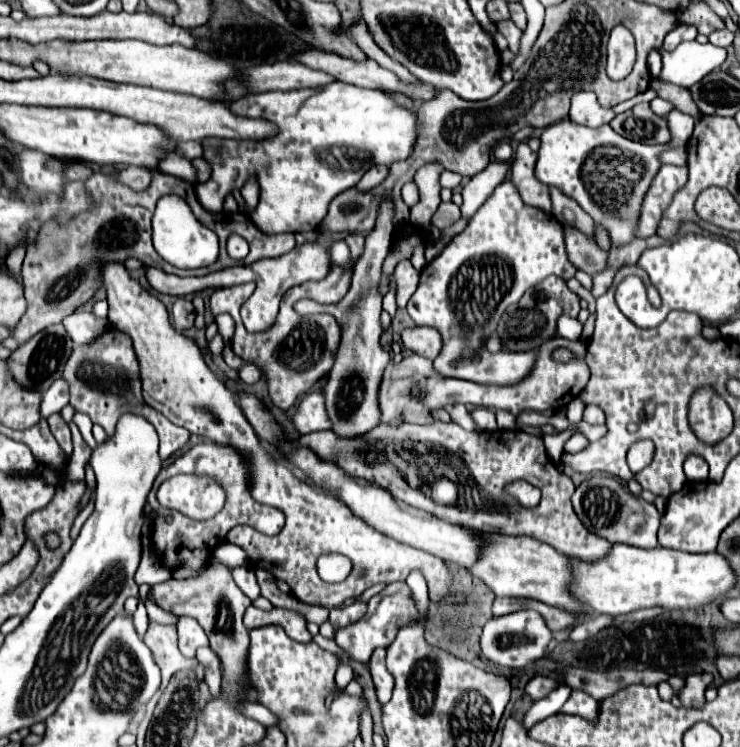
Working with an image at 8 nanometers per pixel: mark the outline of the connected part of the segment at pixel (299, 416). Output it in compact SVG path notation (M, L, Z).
M313 388L311 392L307 392L301 398L297 412L293 414L291 420L299 434L309 434L315 430L331 430L331 420L327 416L323 388Z

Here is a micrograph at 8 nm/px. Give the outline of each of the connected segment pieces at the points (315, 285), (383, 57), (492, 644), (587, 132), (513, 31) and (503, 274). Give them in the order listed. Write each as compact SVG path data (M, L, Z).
M333 266L331 274L323 282L307 282L307 284L287 290L287 294L281 300L277 324L273 324L267 332L259 332L259 334L247 332L241 322L241 314L239 314L241 304L255 290L253 282L241 284L235 288L219 288L211 294L209 308L211 308L213 316L216 317L216 312L227 312L233 316L233 320L237 324L231 342L234 353L239 354L245 360L255 360L261 364L261 372L267 378L269 398L271 398L273 406L277 406L281 410L287 410L289 406L293 406L297 396L305 394L315 384L317 378L313 374L327 374L331 370L331 362L335 358L335 346L339 346L339 326L337 326L335 318L331 314L301 316L295 312L295 302L301 298L311 298L315 302L335 302L337 304L343 300L343 296L349 290L349 284L351 284L349 276L351 276L351 272Z
M361 22L357 24L357 28L353 28L353 34L355 34L355 40L359 44L359 48L369 56L369 58L375 58L383 68L391 68L395 74L399 74L401 78L411 78L409 70L403 68L397 60L391 60L391 56L387 56L377 44L375 40L369 36L367 32L367 26L361 26Z
M519 610L505 616L491 618L481 632L481 654L499 666L507 668L523 668L537 658L541 658L551 642L551 630L545 626L543 618L535 610Z
M673 110L669 116L675 146L645 146L619 136L609 124L601 128L579 126L571 120L561 120L541 132L541 148L535 166L535 176L547 186L561 188L571 196L595 222L603 222L611 234L611 244L619 246L631 240L631 226L639 212L639 200L647 192L651 178L661 168L657 154L667 148L685 146L693 134L695 118Z
M499 20L499 22L495 22L495 24L497 24L499 32L507 38L507 42L509 42L509 46L511 46L511 52L515 52L515 50L519 48L521 30L519 30L511 20Z
M505 180L495 188L491 198L475 212L475 216L469 220L465 230L445 246L443 254L439 254L439 258L435 258L421 270L419 286L407 304L407 312L417 326L433 326L441 332L443 354L439 354L439 358L433 362L435 370L439 370L439 374L443 376L461 378L477 384L513 386L523 382L535 368L537 352L502 350L497 354L491 354L483 346L483 338L491 336L491 324L499 322L507 306L515 304L527 292L527 288L539 284L547 276L559 276L563 280L569 280L575 276L575 268L571 266L565 254L563 228L551 214L545 214L537 208L523 204L519 192L515 190L515 184L511 180Z

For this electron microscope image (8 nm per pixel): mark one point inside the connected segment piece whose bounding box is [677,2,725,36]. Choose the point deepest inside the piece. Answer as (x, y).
(700, 15)

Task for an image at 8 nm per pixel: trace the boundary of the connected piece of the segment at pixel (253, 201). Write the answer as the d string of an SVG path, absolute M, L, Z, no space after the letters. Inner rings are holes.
M251 176L245 182L245 186L241 188L241 196L243 196L243 200L247 202L249 208L255 208L257 206L257 202L259 202L259 182L257 182L255 176Z

